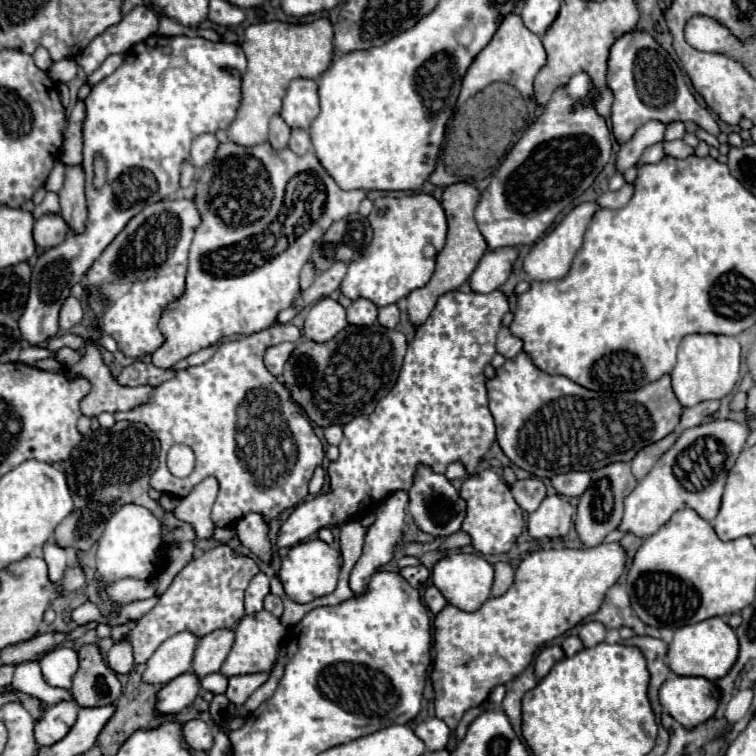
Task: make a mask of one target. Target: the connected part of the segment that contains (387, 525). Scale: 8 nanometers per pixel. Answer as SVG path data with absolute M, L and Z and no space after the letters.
M394 492L392 496L388 496L384 500L384 504L378 508L376 512L376 520L372 522L372 526L366 532L366 542L364 542L364 550L360 560L356 562L352 574L350 574L350 588L354 594L362 594L362 590L366 590L372 574L382 568L384 564L388 564L394 558L394 550L396 546L402 542L404 536L404 526L406 526L406 510L408 510L408 492Z

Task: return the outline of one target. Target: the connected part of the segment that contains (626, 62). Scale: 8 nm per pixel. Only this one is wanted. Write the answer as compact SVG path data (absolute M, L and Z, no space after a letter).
M630 30L622 34L622 38L614 40L608 58L606 84L614 94L610 122L612 136L616 138L618 144L626 144L634 136L638 126L646 124L648 120L660 120L662 124L670 124L676 120L680 122L692 120L702 130L714 136L720 134L712 114L706 108L702 108L692 96L674 58L648 32Z

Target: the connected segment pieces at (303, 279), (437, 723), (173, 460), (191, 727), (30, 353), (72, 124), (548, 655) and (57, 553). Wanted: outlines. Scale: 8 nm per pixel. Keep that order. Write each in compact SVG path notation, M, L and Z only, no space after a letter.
M306 262L306 266L302 268L302 274L300 274L300 292L304 292L316 278L316 270L312 266L312 262Z
M428 718L428 720L432 720L432 722L420 722L414 728L416 736L426 744L426 748L430 752L444 750L446 744L448 744L448 738L450 738L448 726L442 720L438 720L438 718Z
M178 444L178 446L170 449L166 463L174 476L184 478L193 471L196 459L194 452L190 450L190 446Z
M198 718L184 724L184 740L194 750L204 750L204 752L208 752L210 746L214 744L210 726L204 720L198 720Z
M30 346L30 348L22 350L22 354L20 354L18 360L22 364L36 364L38 360L46 360L46 358L56 358L54 350L50 350L46 346Z
M76 102L68 115L68 128L64 132L64 144L60 160L66 166L78 166L82 162L82 124L84 122L84 104Z
M548 646L548 648L544 648L538 654L538 658L536 658L536 676L538 678L544 678L550 672L550 668L558 660L562 660L562 658L564 658L564 650L560 646Z
M48 540L44 544L44 552L42 558L48 564L48 574L50 574L50 582L60 582L62 574L66 572L66 568L70 568L70 562L76 562L76 552L72 548L64 550L60 546L54 544L54 540Z

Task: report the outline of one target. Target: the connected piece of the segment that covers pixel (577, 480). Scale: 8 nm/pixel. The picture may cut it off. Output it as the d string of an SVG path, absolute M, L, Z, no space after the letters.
M576 470L552 478L552 486L562 496L582 496L584 490L587 490L588 486L590 486L590 482L589 473Z

